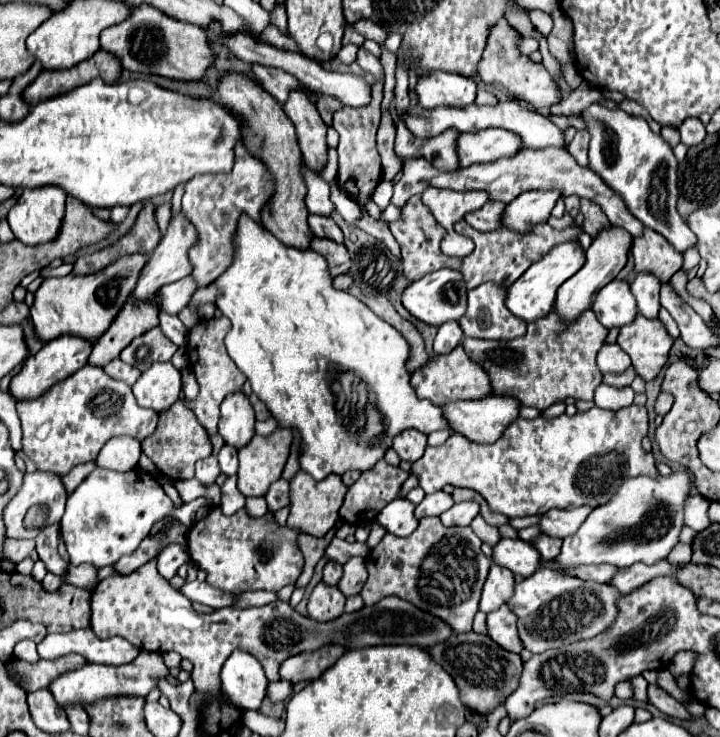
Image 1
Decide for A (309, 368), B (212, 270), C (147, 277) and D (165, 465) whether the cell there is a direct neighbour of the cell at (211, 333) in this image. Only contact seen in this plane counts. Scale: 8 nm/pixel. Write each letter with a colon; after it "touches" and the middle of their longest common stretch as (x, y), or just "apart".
A: touches (225, 346)
B: apart
C: apart
D: touches (196, 418)

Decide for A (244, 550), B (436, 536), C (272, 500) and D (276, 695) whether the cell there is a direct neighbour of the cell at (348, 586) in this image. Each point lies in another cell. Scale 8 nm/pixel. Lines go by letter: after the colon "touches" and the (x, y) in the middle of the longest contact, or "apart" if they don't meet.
A: apart
B: touches (367, 575)
C: apart
D: apart

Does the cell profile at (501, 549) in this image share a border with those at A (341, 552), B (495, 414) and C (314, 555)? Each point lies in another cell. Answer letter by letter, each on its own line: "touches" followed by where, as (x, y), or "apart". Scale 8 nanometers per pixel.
A: apart
B: apart
C: apart

